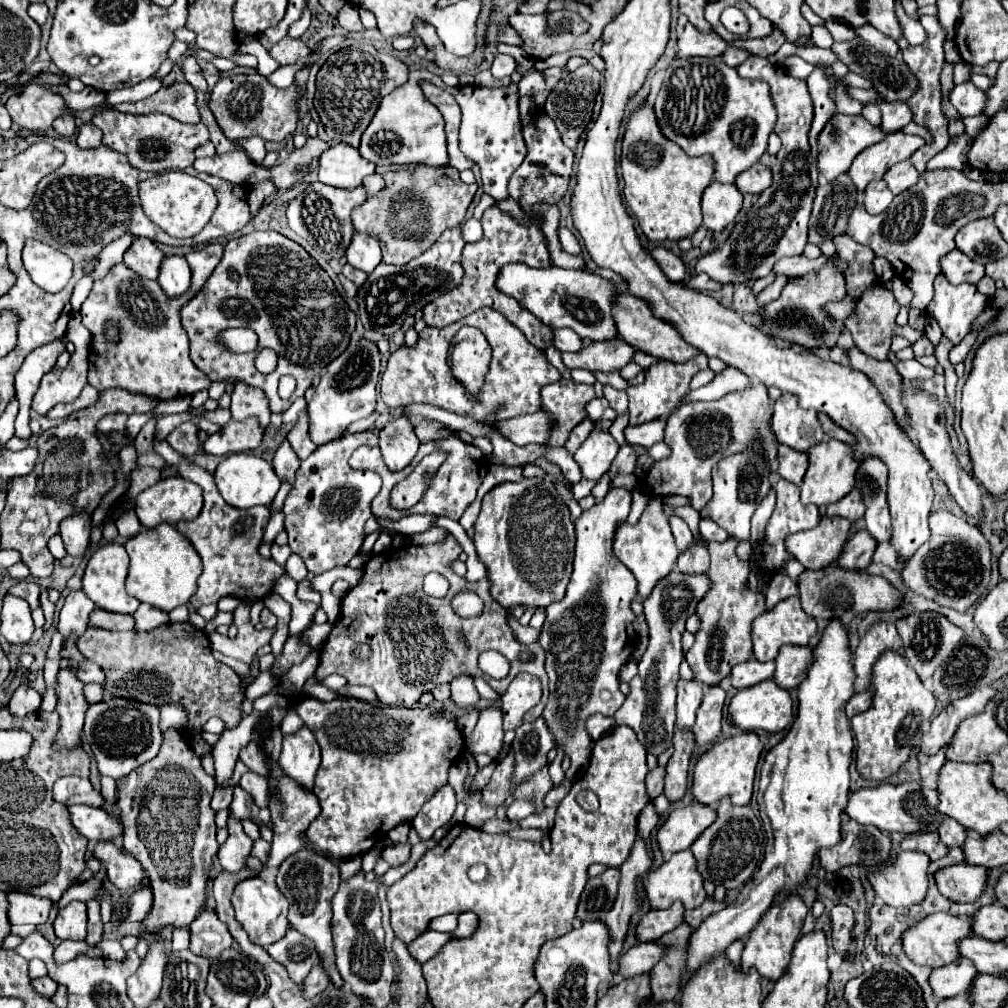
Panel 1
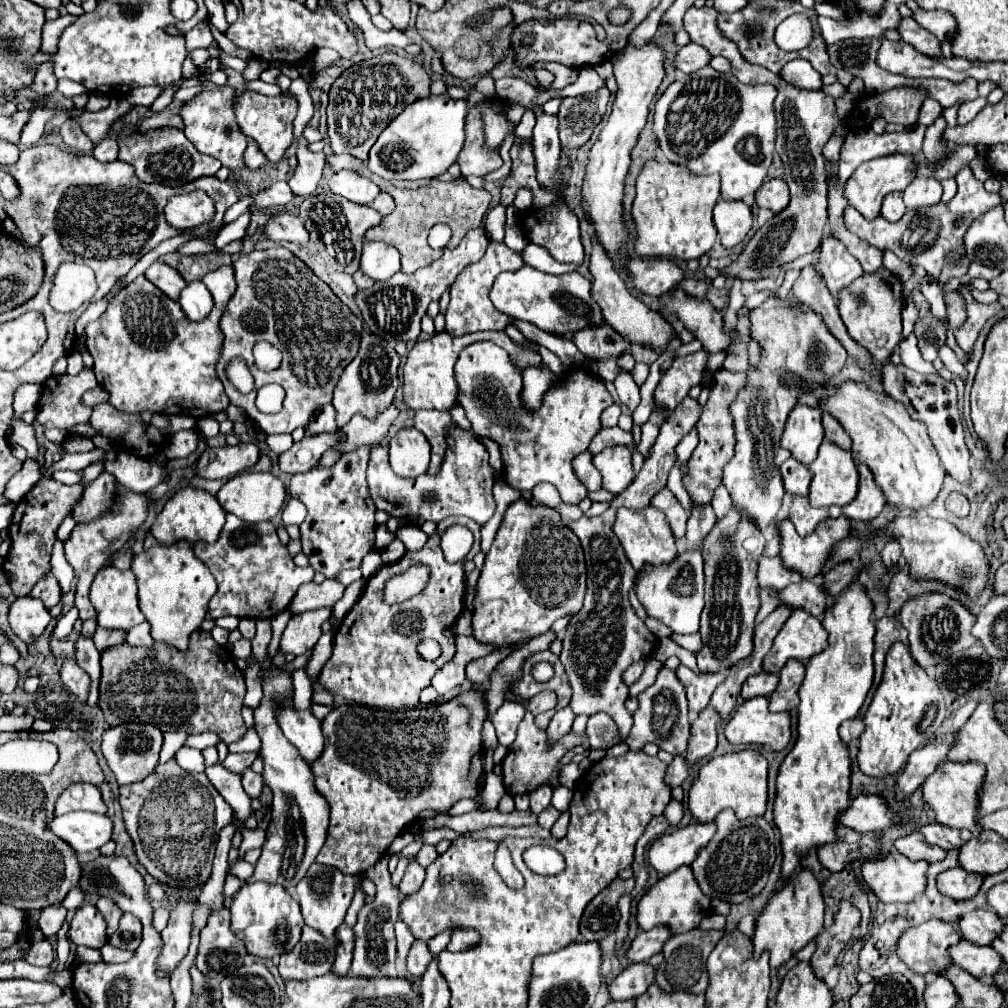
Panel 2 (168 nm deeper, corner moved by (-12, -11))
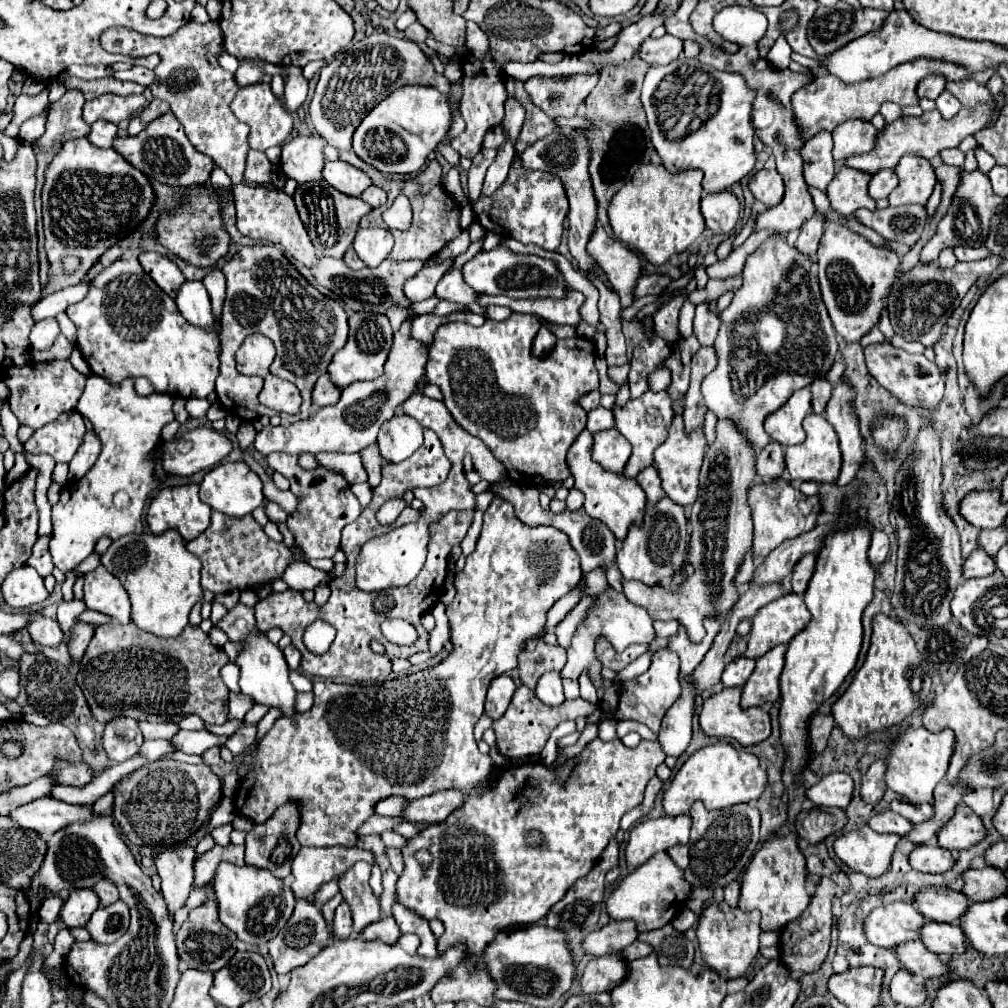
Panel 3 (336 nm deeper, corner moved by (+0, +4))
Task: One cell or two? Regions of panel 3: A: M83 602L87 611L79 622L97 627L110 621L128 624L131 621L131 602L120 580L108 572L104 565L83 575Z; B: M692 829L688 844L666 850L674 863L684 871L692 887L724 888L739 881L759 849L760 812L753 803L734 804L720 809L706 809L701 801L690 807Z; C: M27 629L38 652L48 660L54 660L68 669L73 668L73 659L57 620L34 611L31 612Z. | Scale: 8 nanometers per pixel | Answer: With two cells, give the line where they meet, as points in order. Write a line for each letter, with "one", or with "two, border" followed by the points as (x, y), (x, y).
A: two, border (87, 609), (104, 613), (112, 620)
B: one
C: two, border (63, 642), (55, 647), (33, 643)

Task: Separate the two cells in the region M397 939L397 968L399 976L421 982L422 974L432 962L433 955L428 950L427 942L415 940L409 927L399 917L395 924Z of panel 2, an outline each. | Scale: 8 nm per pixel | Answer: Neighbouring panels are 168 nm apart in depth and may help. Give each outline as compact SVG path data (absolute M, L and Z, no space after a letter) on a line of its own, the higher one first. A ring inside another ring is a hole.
M399 917L395 924L395 937L397 939L397 968L399 970L399 976L407 977L410 980L416 981L416 983L421 982L421 978L415 978L406 970L406 956L408 956L408 951L410 950L413 940L415 940L414 935L410 932L409 927L402 921Z
M413 940L408 956L406 956L406 970L409 975L422 978L422 974L427 970L428 964L432 962L433 955L428 950L427 942Z

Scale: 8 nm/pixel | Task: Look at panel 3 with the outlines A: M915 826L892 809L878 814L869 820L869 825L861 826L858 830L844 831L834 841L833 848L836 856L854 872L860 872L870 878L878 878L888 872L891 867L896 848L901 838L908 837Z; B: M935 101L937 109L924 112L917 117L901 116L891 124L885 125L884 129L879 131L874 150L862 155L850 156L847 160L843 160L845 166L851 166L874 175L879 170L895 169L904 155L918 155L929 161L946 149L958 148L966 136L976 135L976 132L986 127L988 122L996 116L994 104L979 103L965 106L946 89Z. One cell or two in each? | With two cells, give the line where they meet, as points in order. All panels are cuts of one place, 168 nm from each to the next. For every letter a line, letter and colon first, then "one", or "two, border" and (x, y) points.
A: two, border (868, 825), (875, 831), (896, 833), (901, 837)
B: two, border (962, 104), (957, 112), (949, 118), (942, 116), (937, 108)

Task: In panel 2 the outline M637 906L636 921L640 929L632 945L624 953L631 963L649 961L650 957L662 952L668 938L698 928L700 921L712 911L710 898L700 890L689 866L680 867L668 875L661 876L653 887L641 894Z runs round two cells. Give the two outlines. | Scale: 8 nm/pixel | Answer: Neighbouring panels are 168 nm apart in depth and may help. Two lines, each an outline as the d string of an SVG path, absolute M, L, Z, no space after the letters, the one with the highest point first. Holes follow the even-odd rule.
M683 866L672 873L661 876L653 887L646 889L637 904L636 921L639 931L648 931L659 925L669 927L672 935L680 935L699 927L711 913L711 900L700 890L691 867Z
M665 925L653 927L648 931L639 931L624 955L631 963L647 962L650 957L662 952L664 944L671 936L669 927Z

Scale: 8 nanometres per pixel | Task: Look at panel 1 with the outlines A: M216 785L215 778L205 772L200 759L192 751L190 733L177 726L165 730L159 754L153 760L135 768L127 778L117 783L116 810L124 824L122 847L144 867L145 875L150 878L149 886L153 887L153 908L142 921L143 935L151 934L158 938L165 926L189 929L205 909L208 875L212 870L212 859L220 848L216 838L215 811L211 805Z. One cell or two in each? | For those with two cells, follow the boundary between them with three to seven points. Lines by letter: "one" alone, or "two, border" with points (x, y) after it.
A: one

